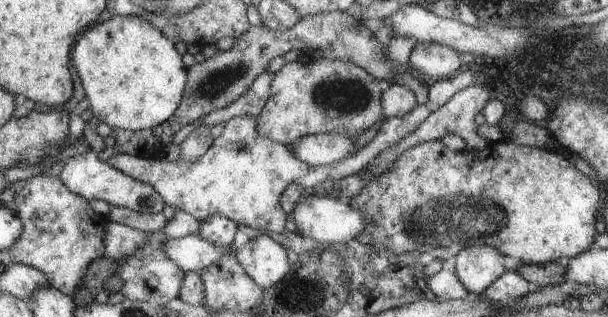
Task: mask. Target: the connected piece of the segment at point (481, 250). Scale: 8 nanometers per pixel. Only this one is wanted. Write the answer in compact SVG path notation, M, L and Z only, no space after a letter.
M485 244L467 246L456 256L455 273L471 294L481 296L507 270L503 253Z

